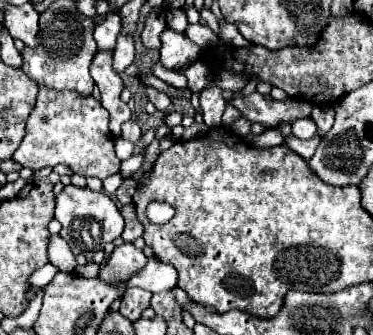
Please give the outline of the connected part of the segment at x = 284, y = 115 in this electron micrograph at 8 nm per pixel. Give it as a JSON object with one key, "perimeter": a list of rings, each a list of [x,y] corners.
{"perimeter":[[[258,91],[250,95],[234,93],[230,99],[230,105],[234,105],[242,113],[242,117],[250,119],[252,123],[262,123],[268,127],[276,127],[282,121],[292,123],[294,119],[308,117],[312,113],[312,103],[304,99],[276,101],[272,97],[260,95]]]}

